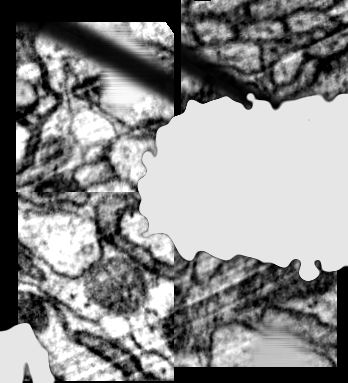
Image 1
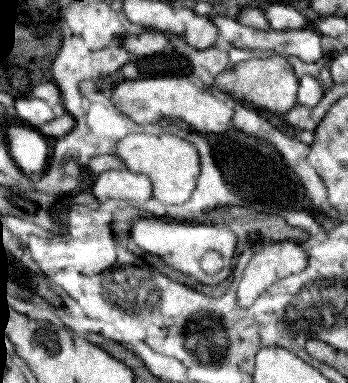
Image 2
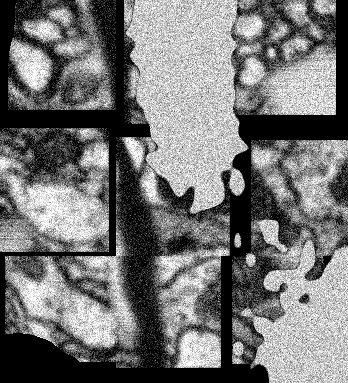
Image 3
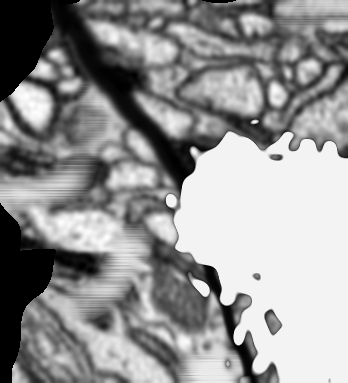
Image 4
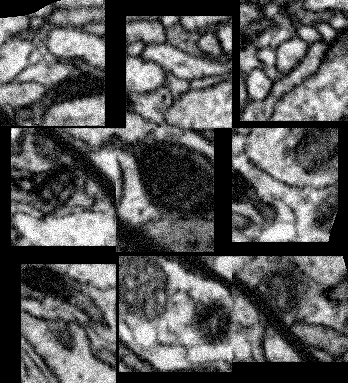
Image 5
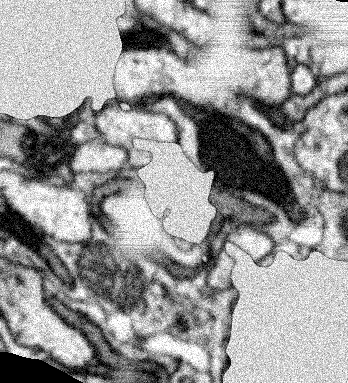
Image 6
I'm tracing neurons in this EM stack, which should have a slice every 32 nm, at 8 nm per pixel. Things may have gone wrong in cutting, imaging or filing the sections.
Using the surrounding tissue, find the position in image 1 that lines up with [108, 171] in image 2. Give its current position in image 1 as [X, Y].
[91, 183]

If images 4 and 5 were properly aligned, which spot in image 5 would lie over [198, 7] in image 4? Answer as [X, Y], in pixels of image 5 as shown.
[174, 27]

